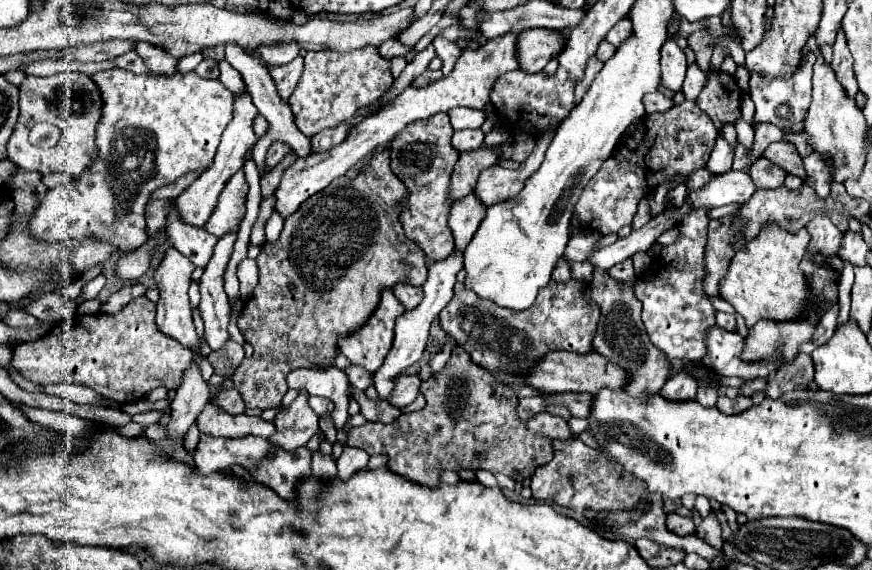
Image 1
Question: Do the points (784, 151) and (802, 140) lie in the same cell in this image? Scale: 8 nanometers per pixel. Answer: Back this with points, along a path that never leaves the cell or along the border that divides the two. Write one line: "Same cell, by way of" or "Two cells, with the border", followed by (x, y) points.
Two cells, with the border (786, 140), (790, 141), (791, 143), (794, 143), (796, 149), (798, 150), (798, 153), (803, 158)

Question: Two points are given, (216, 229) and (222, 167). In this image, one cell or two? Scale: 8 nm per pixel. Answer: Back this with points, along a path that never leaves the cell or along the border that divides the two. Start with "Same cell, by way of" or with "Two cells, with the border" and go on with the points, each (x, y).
Two cells, with the border (203, 227), (208, 222), (210, 215), (212, 215), (222, 189), (230, 180), (230, 177), (238, 169), (242, 168)

